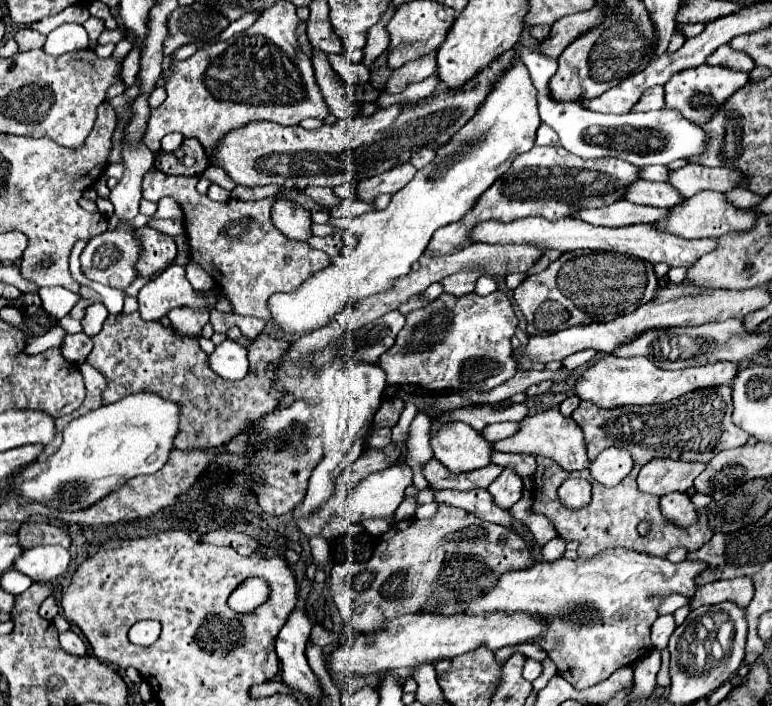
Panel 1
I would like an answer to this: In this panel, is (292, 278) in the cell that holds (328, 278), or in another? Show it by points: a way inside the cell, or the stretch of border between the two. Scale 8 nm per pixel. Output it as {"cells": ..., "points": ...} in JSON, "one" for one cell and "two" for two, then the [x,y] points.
{"cells":"two","points":[[272,321],[271,310],[268,306],[270,298],[275,293],[295,292],[311,275],[327,268],[330,265],[330,258]]}

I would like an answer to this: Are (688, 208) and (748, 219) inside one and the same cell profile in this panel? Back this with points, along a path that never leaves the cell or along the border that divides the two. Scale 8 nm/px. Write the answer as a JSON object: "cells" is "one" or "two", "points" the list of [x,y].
{"cells":"one","points":[[727,206],[730,213]]}

